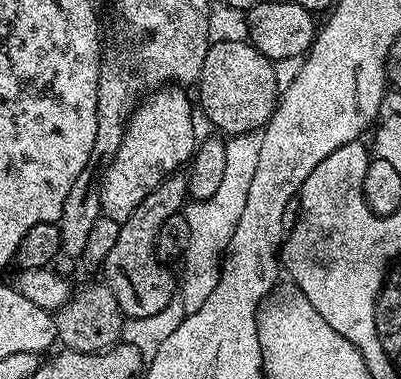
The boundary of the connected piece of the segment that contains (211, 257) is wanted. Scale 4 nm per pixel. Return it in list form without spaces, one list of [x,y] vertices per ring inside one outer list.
[[[244,133],[228,138],[225,146],[227,164],[215,195],[205,197],[202,201],[190,200],[183,209],[187,227],[191,227],[191,239],[187,243],[187,251],[180,266],[181,277],[179,273],[179,300],[186,307],[207,303],[207,295],[211,295],[211,291],[215,291],[219,283],[223,254],[229,248],[231,235],[235,235],[235,223],[239,223],[243,207],[247,207],[247,187],[251,187],[255,166],[259,164],[261,133]]]

